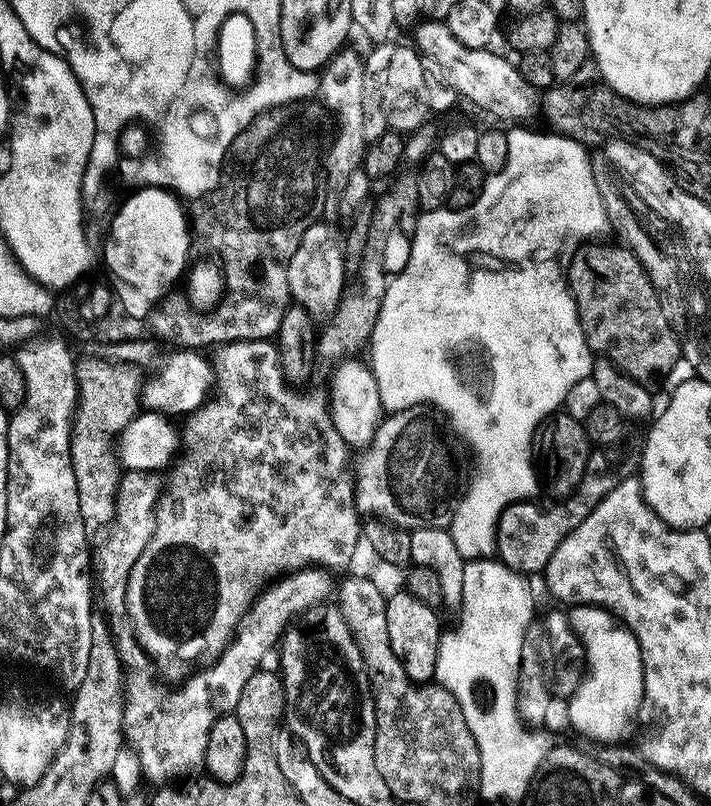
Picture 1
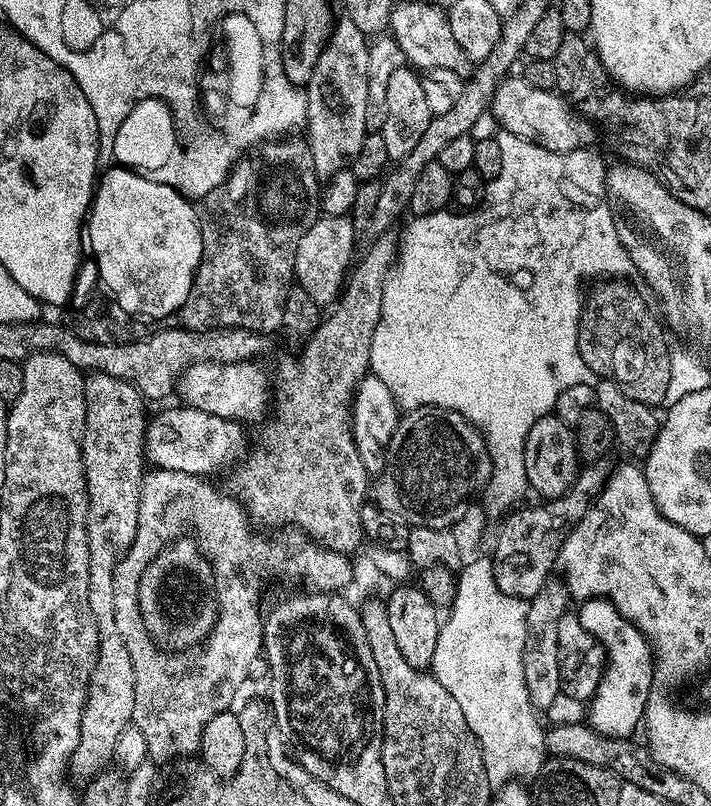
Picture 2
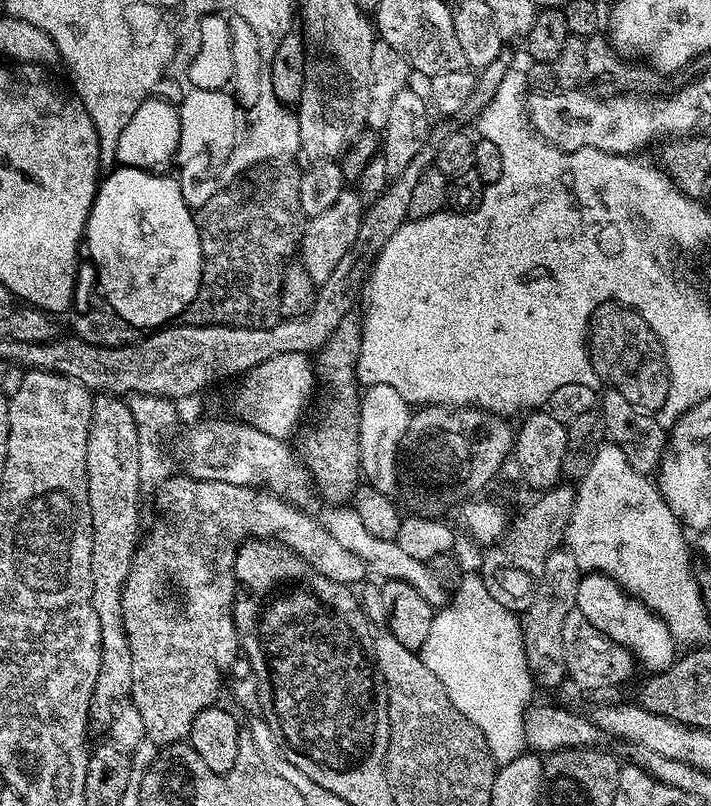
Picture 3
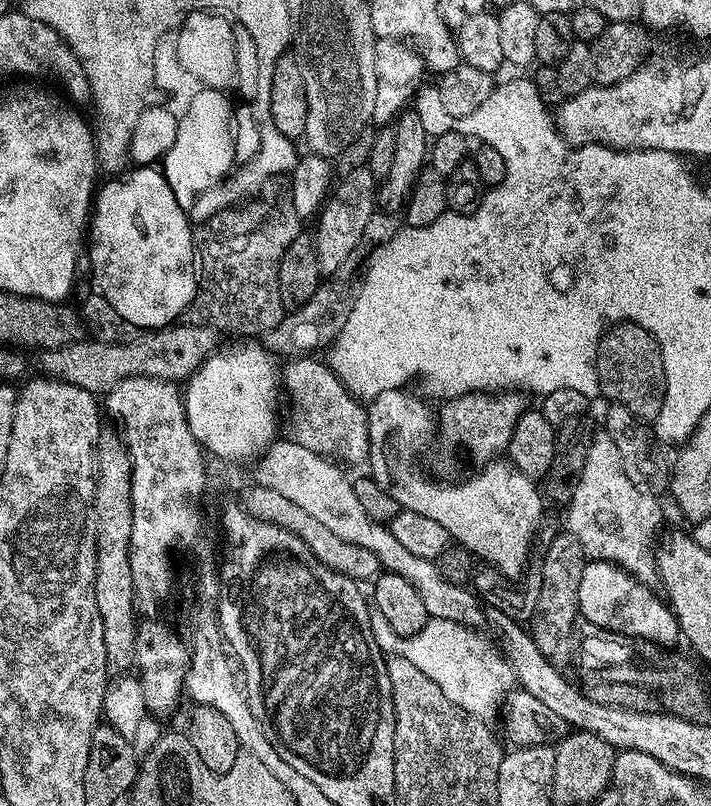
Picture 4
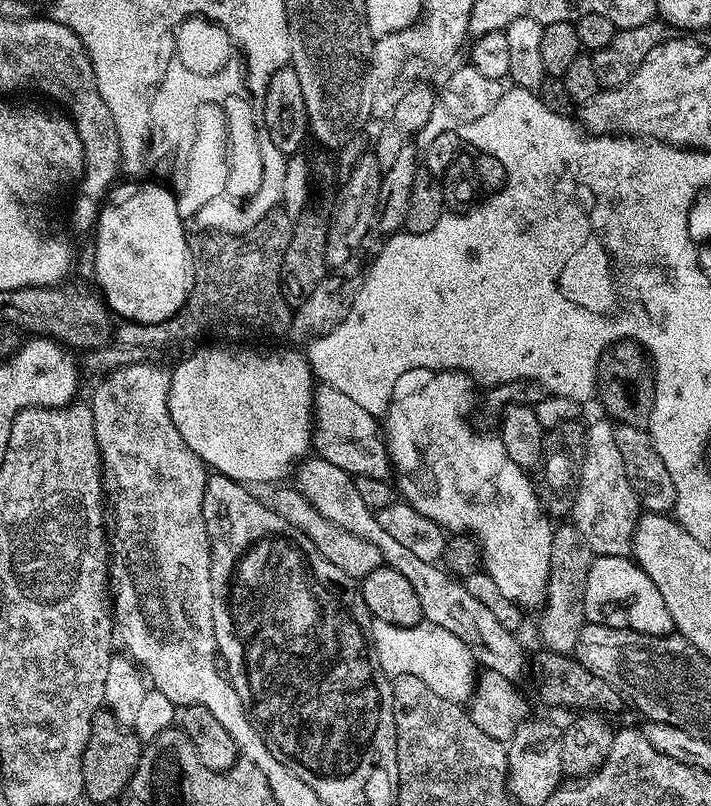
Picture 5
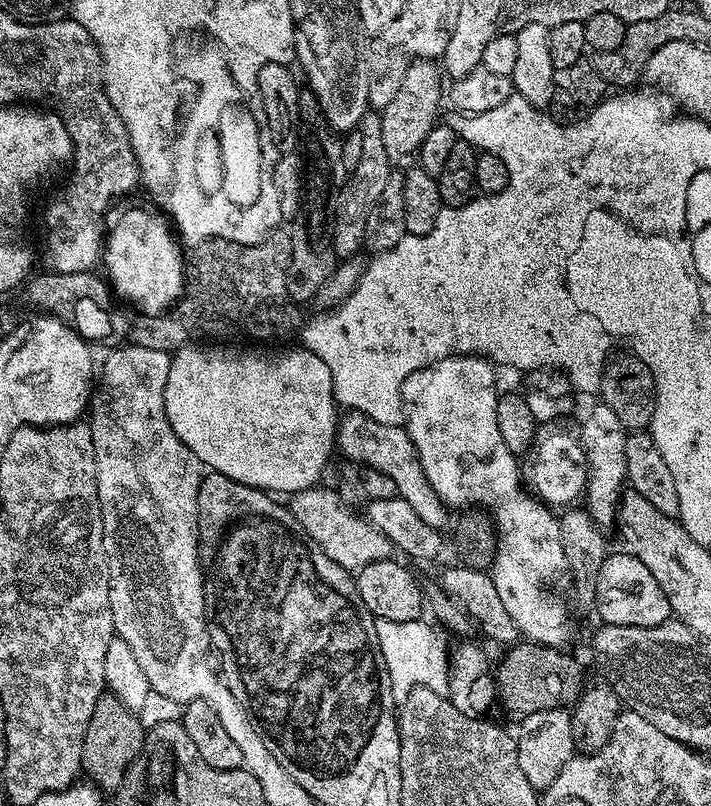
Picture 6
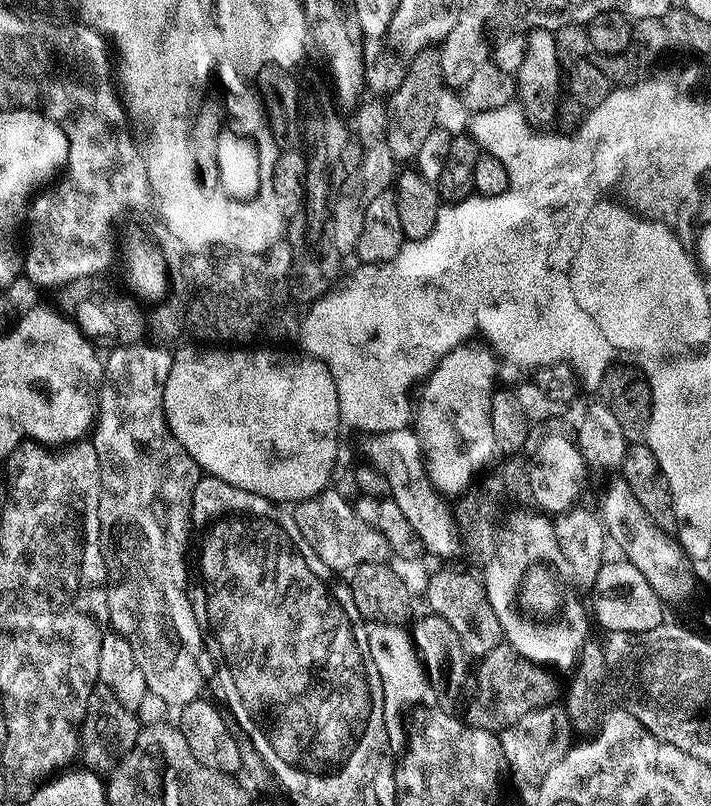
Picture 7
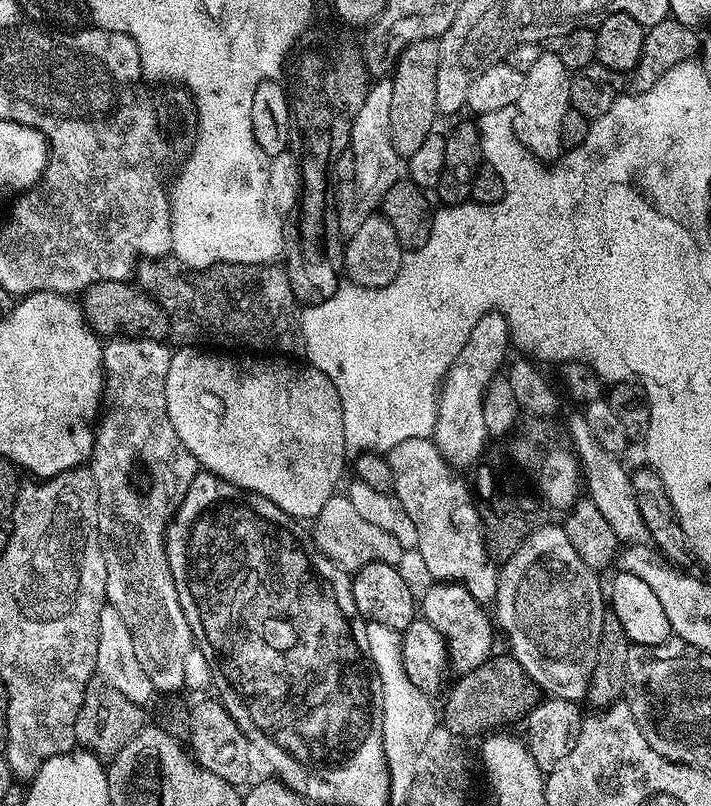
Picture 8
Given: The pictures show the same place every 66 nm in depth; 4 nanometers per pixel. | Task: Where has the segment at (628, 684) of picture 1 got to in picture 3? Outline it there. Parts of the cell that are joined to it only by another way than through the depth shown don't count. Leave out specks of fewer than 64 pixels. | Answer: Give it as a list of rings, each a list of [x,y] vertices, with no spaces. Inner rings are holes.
[[[600,572],[581,575],[576,608],[586,614],[590,626],[602,630],[602,634],[609,636],[615,644],[629,648],[633,657],[649,668],[649,673],[664,672],[677,659],[678,645],[666,622],[662,622],[656,613],[624,591],[609,576],[603,576]]]

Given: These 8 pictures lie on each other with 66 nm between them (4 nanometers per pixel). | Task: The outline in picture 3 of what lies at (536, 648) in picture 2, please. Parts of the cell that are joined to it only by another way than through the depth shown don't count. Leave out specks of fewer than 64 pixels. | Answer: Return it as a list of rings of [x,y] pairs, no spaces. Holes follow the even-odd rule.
[[[567,548],[556,549],[545,557],[542,578],[535,583],[528,607],[523,611],[522,631],[524,646],[528,649],[528,667],[539,683],[540,680],[544,684],[565,683],[562,625],[570,610],[576,608],[581,575],[574,554],[570,554]]]

